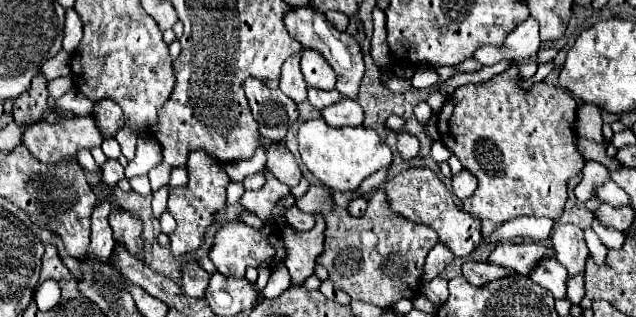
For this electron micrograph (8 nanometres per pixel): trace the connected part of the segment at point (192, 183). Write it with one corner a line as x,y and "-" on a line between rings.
205,150
189,152
187,158
187,184
171,188
169,194
169,206
167,210
177,222
175,232
169,236
171,238
171,254
175,258
185,256
187,252
199,250
205,240
207,228
215,222
215,216
225,208
227,204
227,186
231,184
231,178
225,172
225,162
217,160
215,156
209,156

